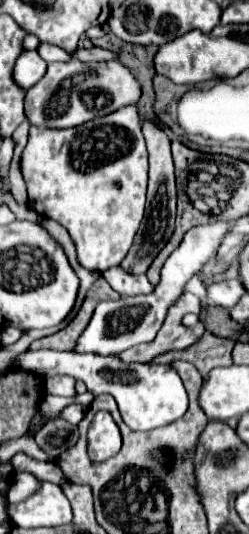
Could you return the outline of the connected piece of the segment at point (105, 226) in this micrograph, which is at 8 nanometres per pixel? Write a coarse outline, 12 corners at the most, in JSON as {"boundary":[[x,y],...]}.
{"boundary":[[136,106],[30,128],[28,206],[118,266],[144,216]]}

